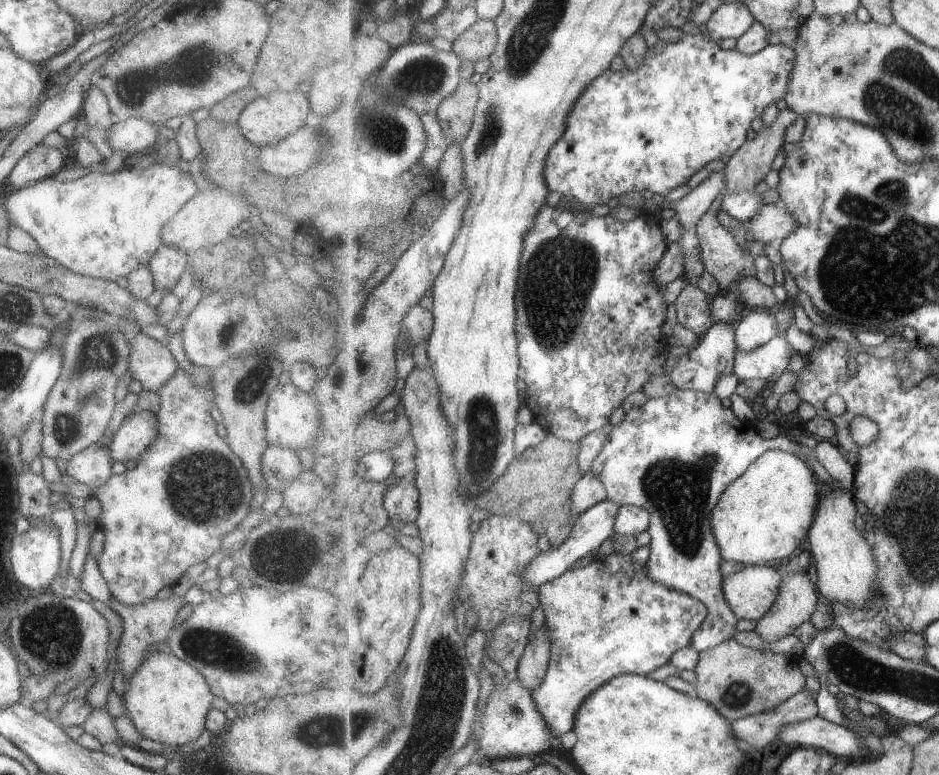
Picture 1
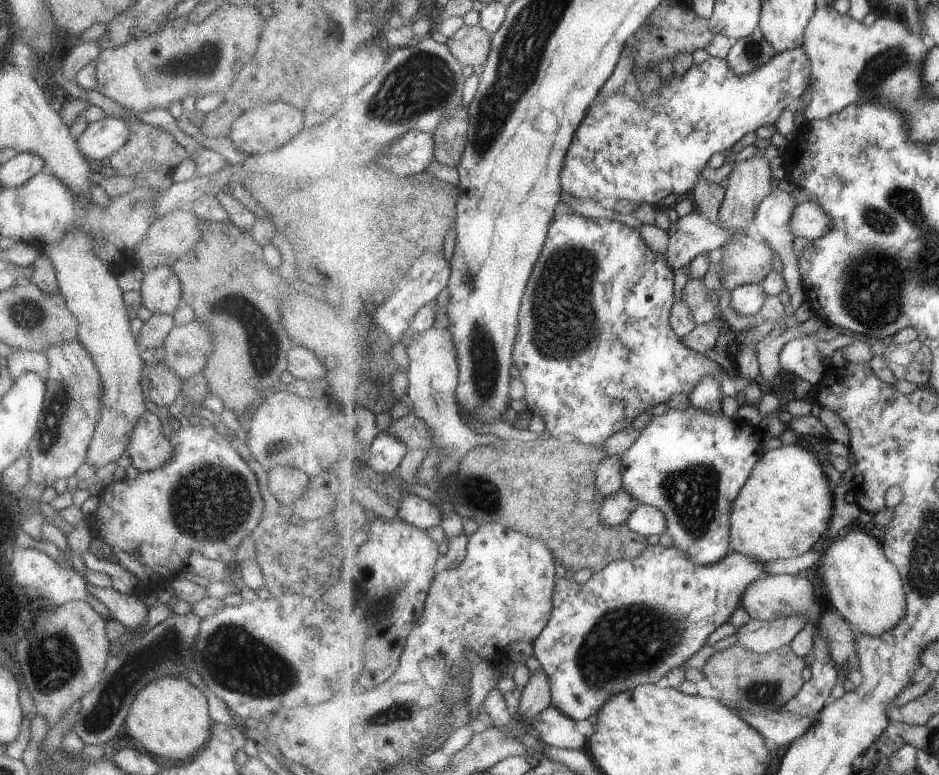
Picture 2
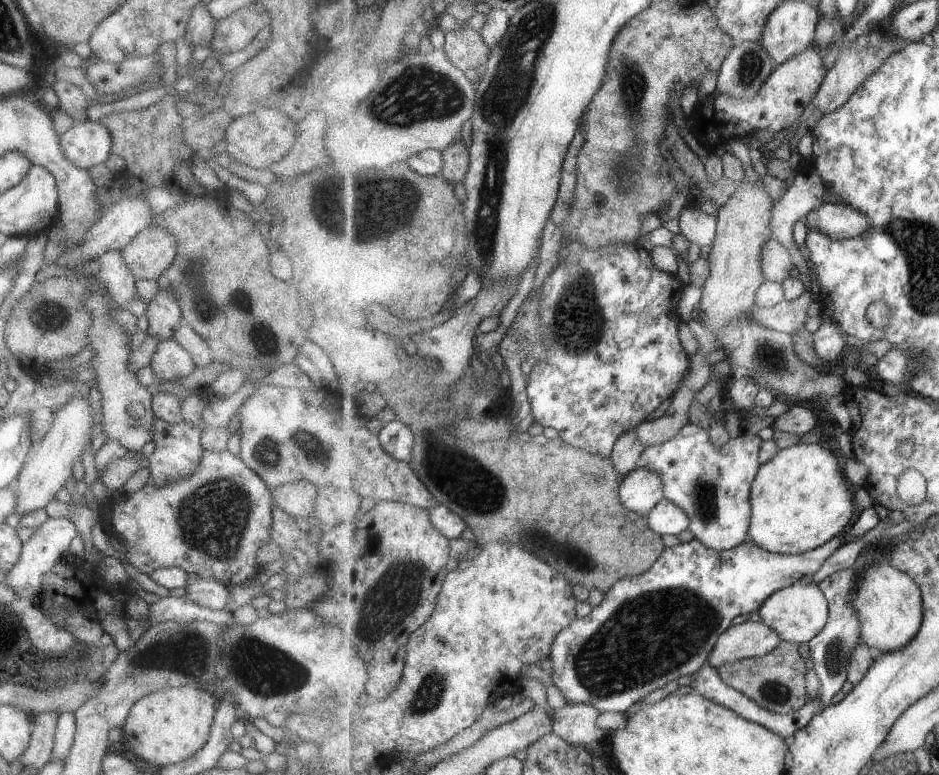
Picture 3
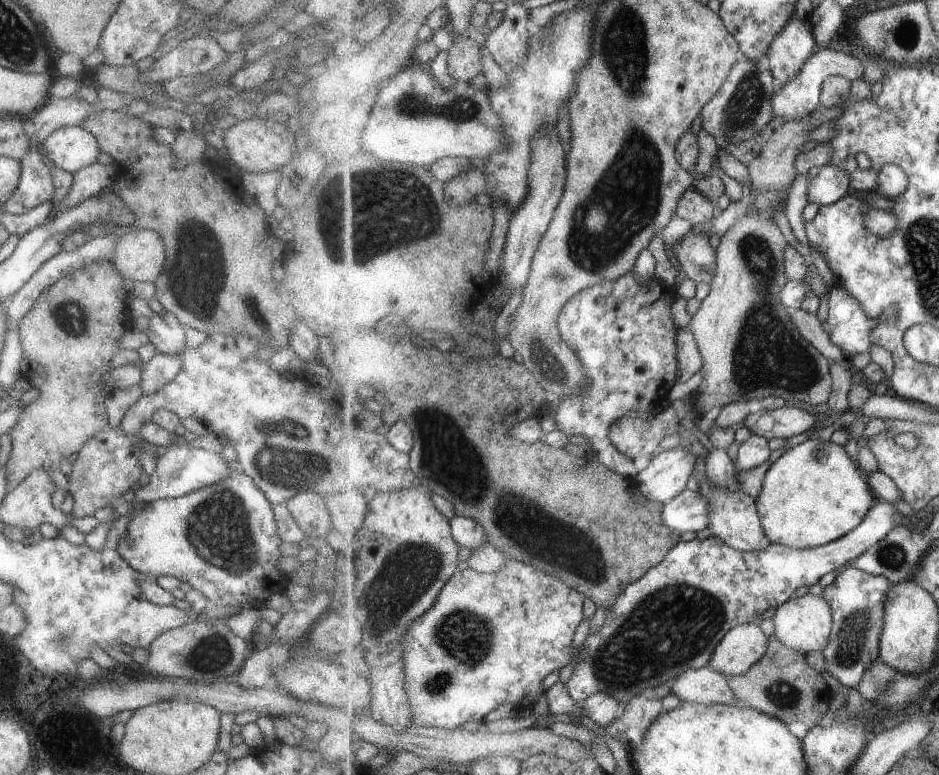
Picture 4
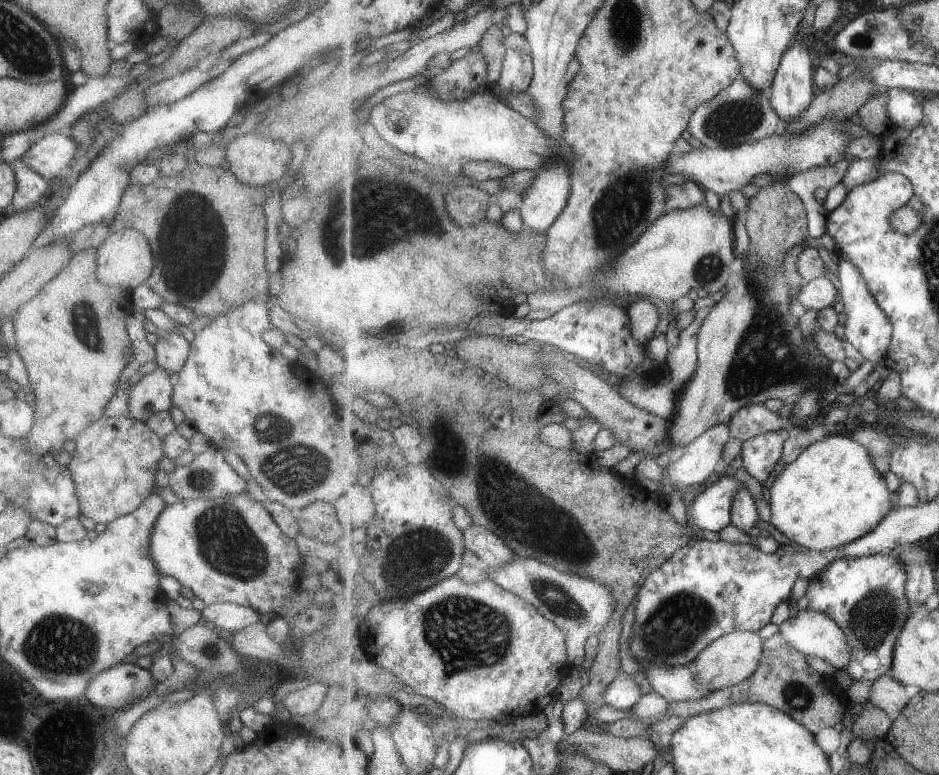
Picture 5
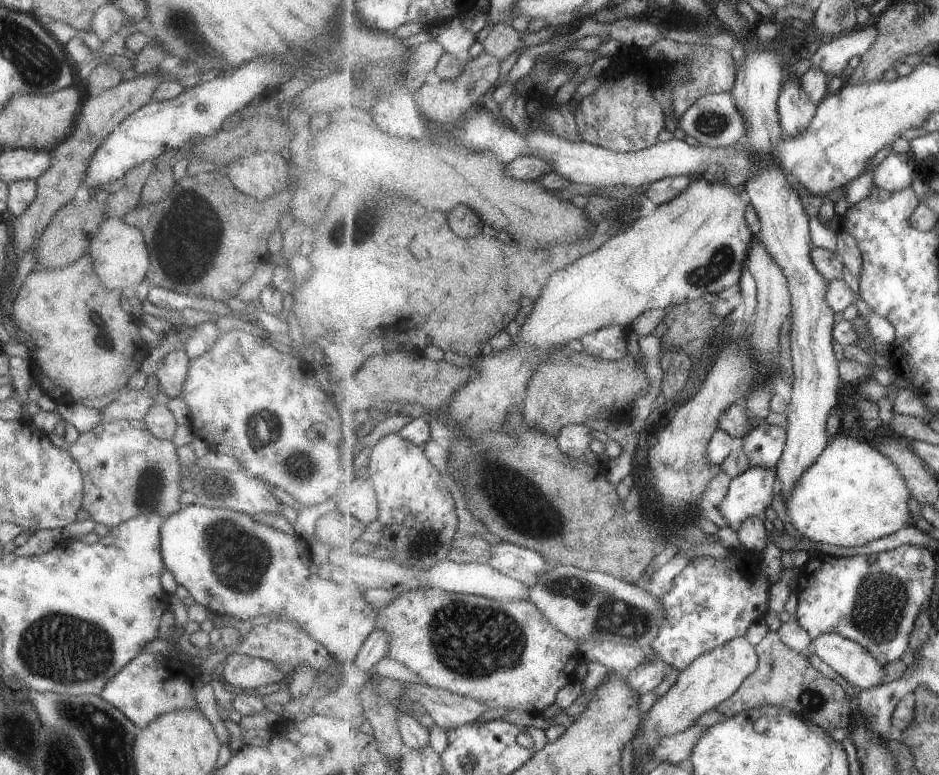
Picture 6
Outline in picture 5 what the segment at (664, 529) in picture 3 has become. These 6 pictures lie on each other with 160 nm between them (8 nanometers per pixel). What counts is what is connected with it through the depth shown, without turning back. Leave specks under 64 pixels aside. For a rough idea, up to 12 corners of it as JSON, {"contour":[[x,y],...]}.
{"contour":[[721,477],[687,508],[687,525],[721,532],[732,524],[742,483]]}

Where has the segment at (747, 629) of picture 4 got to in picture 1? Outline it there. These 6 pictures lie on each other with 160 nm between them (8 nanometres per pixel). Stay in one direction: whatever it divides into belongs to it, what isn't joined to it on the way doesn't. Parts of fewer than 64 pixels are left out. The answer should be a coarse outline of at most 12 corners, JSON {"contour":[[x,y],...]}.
{"contour":[[806,570],[783,577],[753,630],[779,642],[811,621],[822,600]]}

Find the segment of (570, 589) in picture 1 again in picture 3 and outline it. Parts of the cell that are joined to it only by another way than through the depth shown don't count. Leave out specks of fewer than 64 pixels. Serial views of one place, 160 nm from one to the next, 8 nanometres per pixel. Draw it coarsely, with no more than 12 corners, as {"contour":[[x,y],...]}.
{"contour":[[881,522],[799,555],[695,538],[557,634],[569,703],[627,713],[737,616]]}

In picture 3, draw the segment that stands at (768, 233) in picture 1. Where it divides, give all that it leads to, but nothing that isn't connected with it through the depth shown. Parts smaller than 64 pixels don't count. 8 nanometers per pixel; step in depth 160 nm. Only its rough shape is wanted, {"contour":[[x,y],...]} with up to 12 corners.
{"contour":[[826,203],[806,218],[807,230],[833,239],[863,237],[869,216]]}

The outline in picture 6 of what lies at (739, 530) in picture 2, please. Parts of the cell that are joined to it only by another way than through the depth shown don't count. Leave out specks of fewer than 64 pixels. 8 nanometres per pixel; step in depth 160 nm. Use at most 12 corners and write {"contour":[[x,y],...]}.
{"contour":[[836,434],[787,501],[802,538],[863,546],[913,525],[877,448]]}

